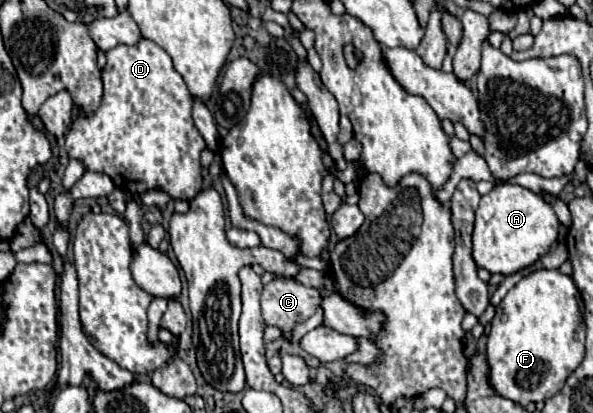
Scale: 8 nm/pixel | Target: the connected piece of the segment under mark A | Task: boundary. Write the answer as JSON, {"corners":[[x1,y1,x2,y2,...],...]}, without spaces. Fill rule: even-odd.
{"corners":[[495,185,493,191,481,197,481,203,475,211,475,229,473,229,473,259,477,267,487,269,489,273,513,275,535,261,539,261,557,239,559,219,553,213,553,207,545,203,533,191,521,185]]}

